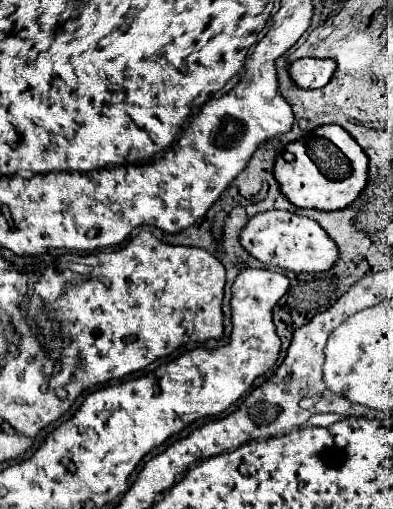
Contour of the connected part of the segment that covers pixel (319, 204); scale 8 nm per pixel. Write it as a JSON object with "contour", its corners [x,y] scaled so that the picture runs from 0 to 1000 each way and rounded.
{"contour":[[[822,246],[730,285],[730,297],[751,305],[746,316],[725,316],[715,305],[700,316],[695,344],[715,379],[771,411],[852,415],[893,403],[934,360],[934,305],[903,273],[883,265],[863,246]]]}

